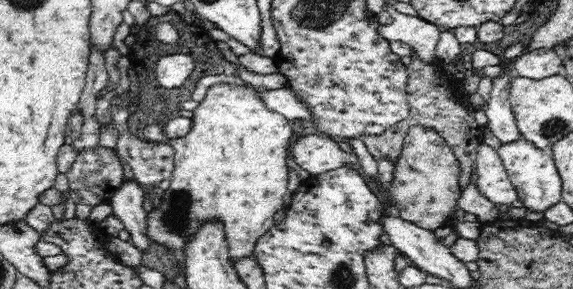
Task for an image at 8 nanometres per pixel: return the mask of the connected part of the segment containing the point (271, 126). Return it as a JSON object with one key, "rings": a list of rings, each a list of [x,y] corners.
{"rings":[[[222,82],[214,84],[207,89],[204,99],[199,102],[199,105],[193,110],[193,113],[192,126],[187,132],[187,135],[177,139],[169,138],[168,144],[171,145],[171,148],[174,150],[173,178],[171,179],[171,186],[168,191],[159,193],[162,199],[161,207],[158,209],[154,208],[151,213],[148,213],[148,229],[146,234],[153,243],[160,243],[169,249],[180,249],[180,251],[184,252],[186,241],[197,231],[199,223],[203,223],[203,221],[207,221],[207,219],[219,219],[219,221],[223,221],[225,225],[225,236],[227,236],[227,244],[229,244],[228,252],[234,265],[239,258],[253,255],[257,240],[265,232],[269,231],[269,229],[272,229],[274,226],[273,216],[284,207],[283,196],[288,193],[289,169],[292,166],[290,149],[295,136],[291,128],[290,120],[279,112],[269,110],[267,104],[263,102],[263,94],[261,94],[259,90],[253,89],[253,87],[247,87],[247,85]]]}

